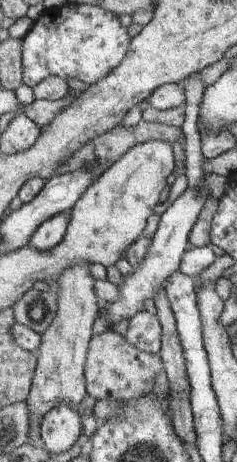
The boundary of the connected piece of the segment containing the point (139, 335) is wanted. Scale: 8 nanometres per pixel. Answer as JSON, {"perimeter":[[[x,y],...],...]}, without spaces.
{"perimeter":[[[145,310],[135,314],[129,320],[125,336],[132,346],[144,352],[159,354],[162,350],[163,326],[157,314]]]}

